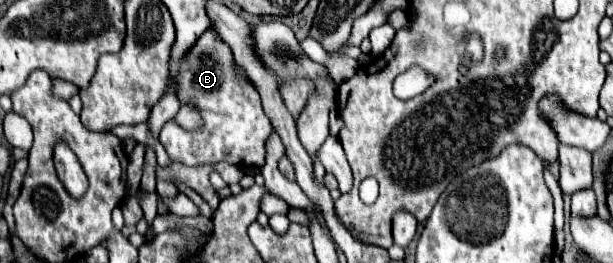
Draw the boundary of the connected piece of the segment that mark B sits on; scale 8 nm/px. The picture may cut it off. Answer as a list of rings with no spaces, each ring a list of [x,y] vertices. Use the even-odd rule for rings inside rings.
[[[207,29],[197,39],[193,49],[189,49],[189,53],[181,59],[175,95],[179,97],[181,105],[197,105],[203,125],[201,129],[191,131],[179,127],[175,121],[167,121],[163,125],[161,145],[173,161],[185,165],[229,161],[239,169],[265,165],[265,147],[271,133],[269,119],[263,113],[261,99],[253,83],[233,73],[233,53],[219,33],[215,33],[215,29]]]

